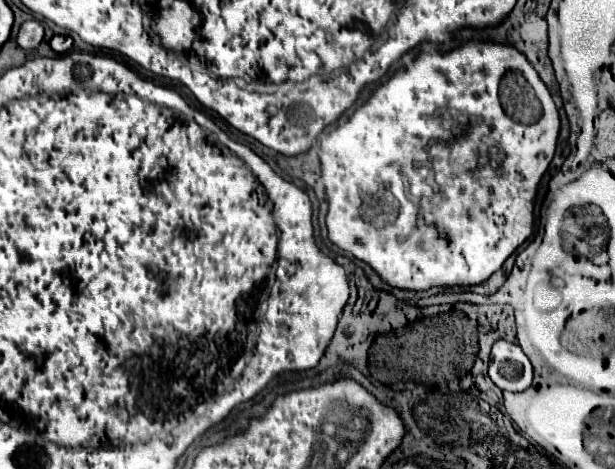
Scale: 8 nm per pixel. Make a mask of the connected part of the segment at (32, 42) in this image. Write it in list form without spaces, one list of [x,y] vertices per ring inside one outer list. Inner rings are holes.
[[[28,20],[20,26],[18,30],[18,36],[16,36],[16,42],[20,48],[24,50],[34,50],[44,38],[44,28],[38,20]]]

